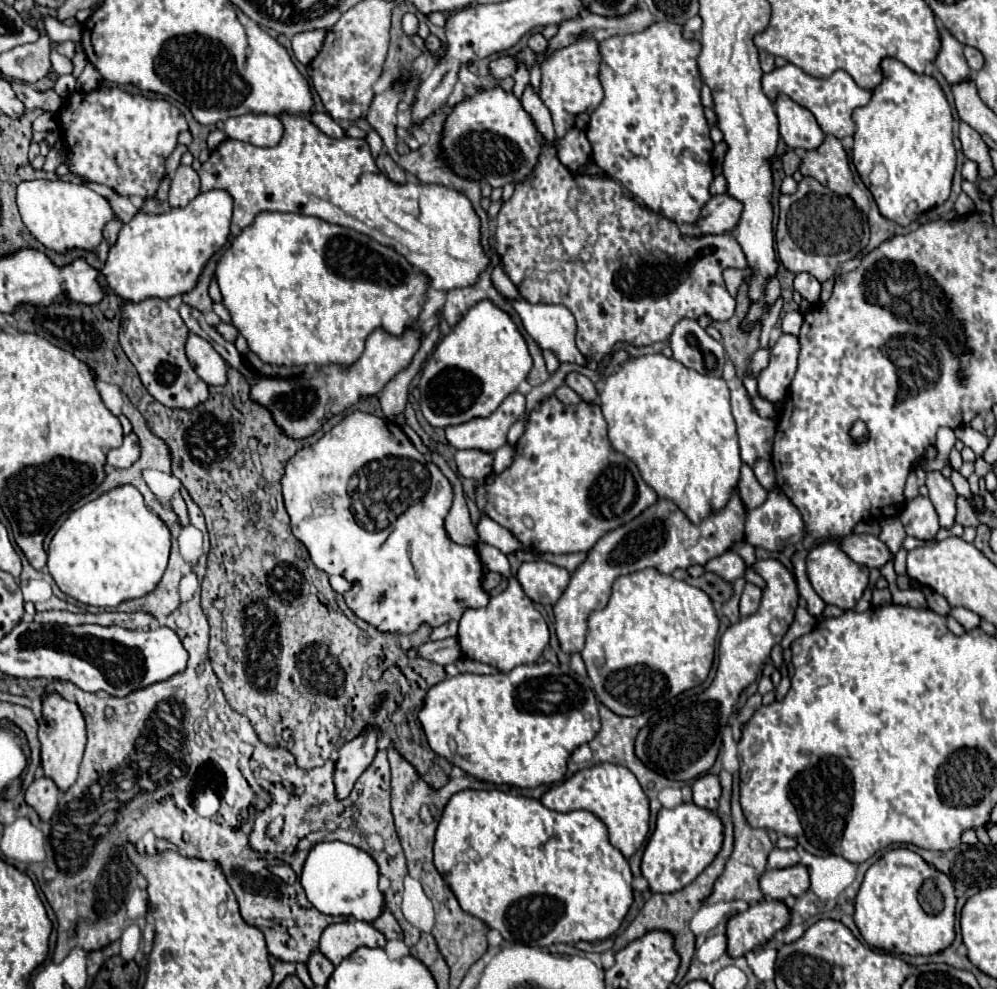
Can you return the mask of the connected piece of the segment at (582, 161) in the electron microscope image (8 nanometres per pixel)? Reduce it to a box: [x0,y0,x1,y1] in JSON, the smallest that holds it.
[555,128,591,172]

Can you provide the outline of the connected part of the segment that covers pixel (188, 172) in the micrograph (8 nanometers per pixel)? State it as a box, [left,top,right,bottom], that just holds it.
[169,166,199,206]

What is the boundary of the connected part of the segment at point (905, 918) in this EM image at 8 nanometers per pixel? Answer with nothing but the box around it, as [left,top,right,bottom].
[855,848,955,956]

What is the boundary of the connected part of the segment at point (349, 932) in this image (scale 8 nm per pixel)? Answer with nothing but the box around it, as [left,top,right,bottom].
[319,920,387,966]

